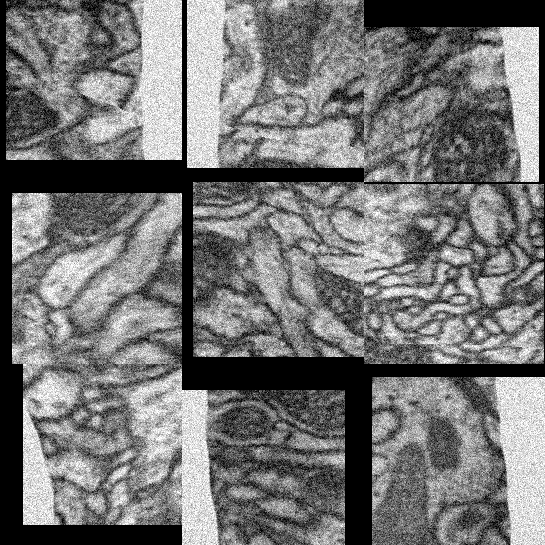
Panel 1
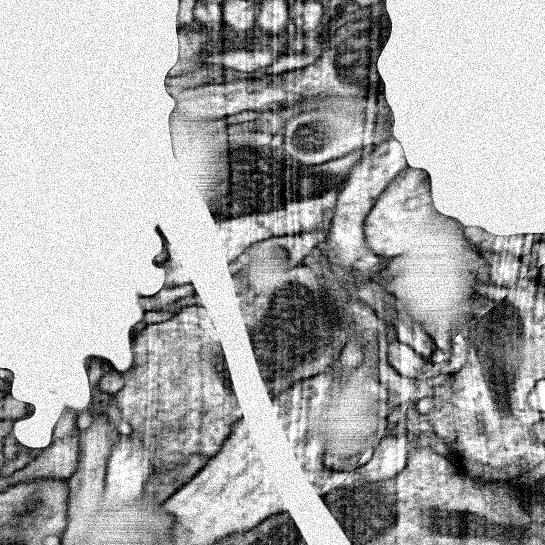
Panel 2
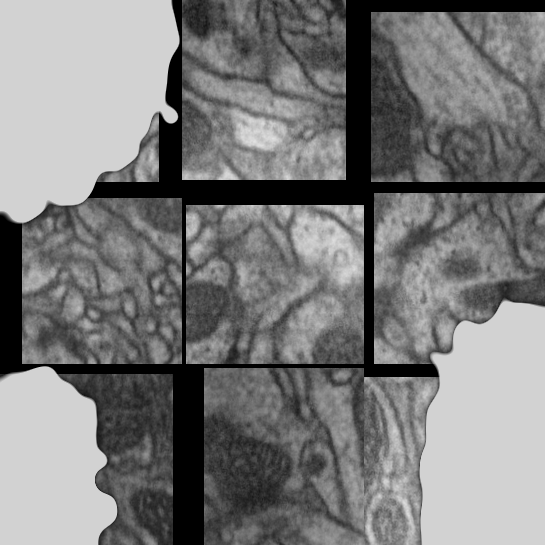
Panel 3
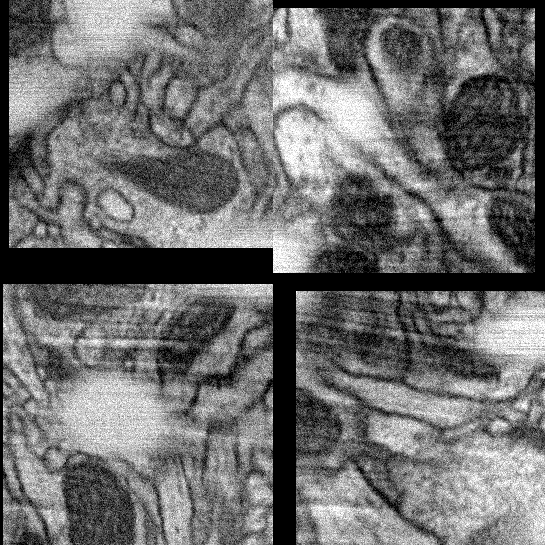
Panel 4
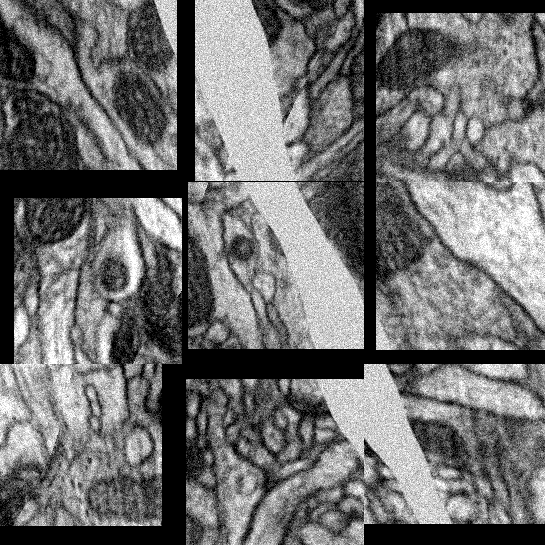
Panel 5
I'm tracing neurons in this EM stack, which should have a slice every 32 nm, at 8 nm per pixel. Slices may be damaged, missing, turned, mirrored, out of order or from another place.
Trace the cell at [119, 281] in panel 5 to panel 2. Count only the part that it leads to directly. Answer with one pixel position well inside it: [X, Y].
[311, 137]

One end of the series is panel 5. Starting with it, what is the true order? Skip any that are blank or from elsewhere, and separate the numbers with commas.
5, 4, 2, 3, 1

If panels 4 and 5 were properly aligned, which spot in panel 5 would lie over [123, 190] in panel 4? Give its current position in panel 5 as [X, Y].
[466, 26]

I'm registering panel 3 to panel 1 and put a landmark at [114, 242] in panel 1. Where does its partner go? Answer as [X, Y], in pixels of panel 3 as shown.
[220, 109]

